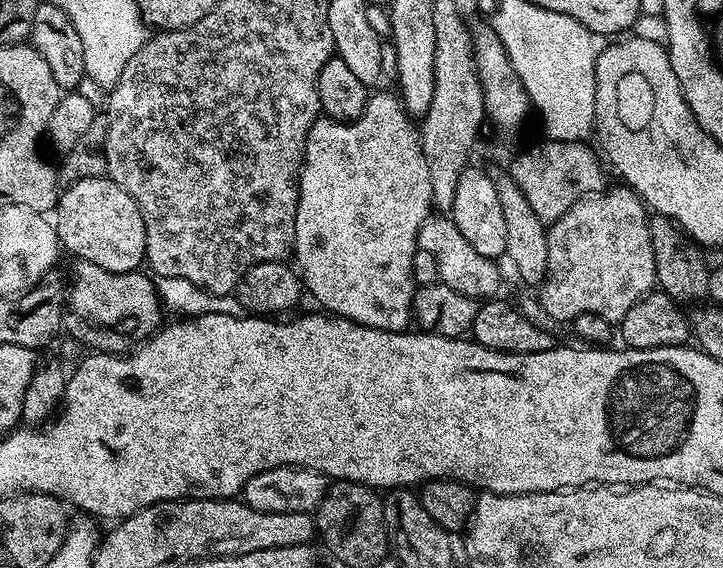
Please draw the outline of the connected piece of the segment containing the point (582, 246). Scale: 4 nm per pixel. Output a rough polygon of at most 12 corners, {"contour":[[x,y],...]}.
{"contour":[[627,186],[548,228],[540,308],[618,322],[654,288],[650,212]]}

